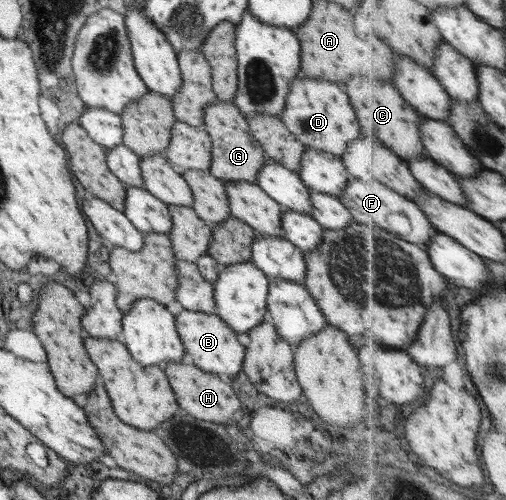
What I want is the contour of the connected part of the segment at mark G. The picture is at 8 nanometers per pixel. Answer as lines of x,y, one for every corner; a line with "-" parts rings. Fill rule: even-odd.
215,100
202,109
202,129
211,141
210,167
208,171
220,182
244,181
255,184
258,167
266,161
264,150
248,132
246,117
243,116
233,102

